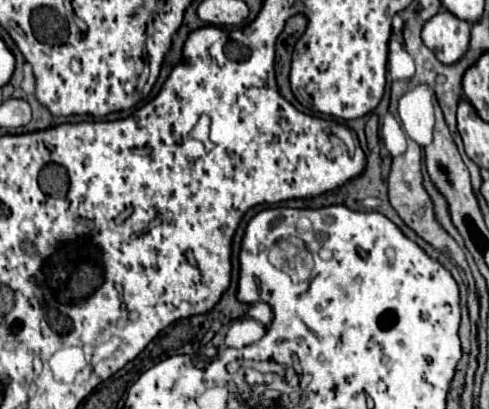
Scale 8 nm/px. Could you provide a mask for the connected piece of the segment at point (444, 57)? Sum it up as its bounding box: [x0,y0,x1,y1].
[421,9,471,65]

